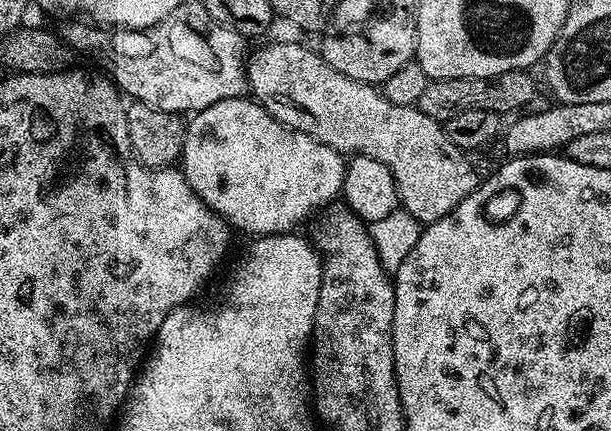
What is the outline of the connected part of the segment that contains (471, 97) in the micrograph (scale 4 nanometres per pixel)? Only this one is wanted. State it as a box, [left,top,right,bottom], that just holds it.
[418,69,536,123]

